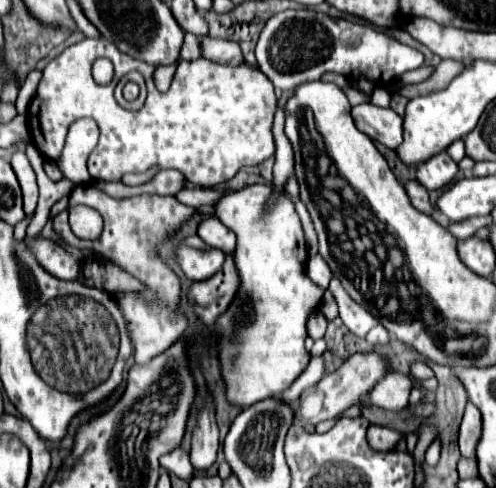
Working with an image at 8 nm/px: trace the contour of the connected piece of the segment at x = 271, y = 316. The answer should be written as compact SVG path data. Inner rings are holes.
M252 185L224 195L214 205L214 215L238 237L234 259L242 283L228 311L220 315L220 319L216 321L214 331L216 331L216 343L220 347L218 359L220 359L222 377L228 387L228 401L238 403L242 407L254 405L268 397L278 397L306 369L310 361L310 355L304 349L304 339L308 337L306 321L308 315L320 305L320 299L324 295L322 289L316 287L306 277L308 247L304 241L302 223L294 209L294 203L290 201L288 195L282 195L270 209L266 209L264 205L270 199L270 193L272 193L270 185Z

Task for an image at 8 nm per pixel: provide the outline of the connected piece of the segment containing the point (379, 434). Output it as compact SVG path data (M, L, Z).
M370 425L368 427L368 443L376 451L390 451L396 447L400 439L400 431L384 427L384 425Z

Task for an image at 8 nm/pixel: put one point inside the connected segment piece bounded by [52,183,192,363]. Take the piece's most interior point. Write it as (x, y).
(133, 227)

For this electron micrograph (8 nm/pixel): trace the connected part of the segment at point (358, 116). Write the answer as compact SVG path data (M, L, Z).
M362 103L352 107L352 119L362 133L388 149L396 149L402 143L402 117L392 109Z

